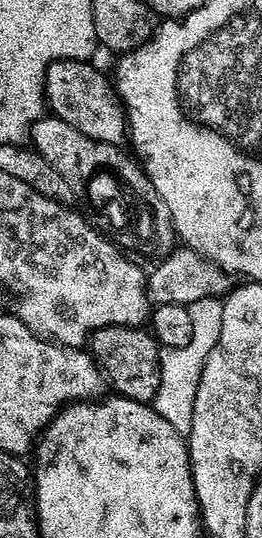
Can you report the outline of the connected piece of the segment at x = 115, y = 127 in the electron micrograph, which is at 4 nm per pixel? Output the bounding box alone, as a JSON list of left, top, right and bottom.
[45,59,127,145]

